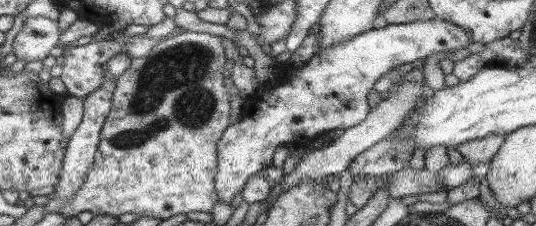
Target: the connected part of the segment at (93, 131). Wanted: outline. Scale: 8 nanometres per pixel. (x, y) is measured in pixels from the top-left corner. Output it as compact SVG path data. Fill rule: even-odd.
M127 53L115 54L114 58L107 64L106 74L103 74L103 84L99 89L95 90L89 97L83 99L84 114L83 119L79 123L77 130L69 138L67 145L66 156L63 163L63 174L59 179L59 185L55 185L56 198L61 198L65 202L71 200L71 196L77 193L79 188L82 188L83 182L86 182L87 173L94 168L94 158L98 154L98 144L101 140L101 132L106 120L113 112L114 92L118 86L119 77L127 72L130 68L132 58Z

